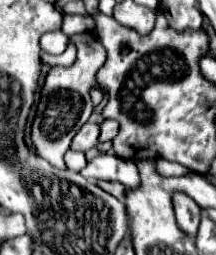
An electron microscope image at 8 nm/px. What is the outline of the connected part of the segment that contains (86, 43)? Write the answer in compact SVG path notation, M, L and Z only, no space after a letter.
M89 31L71 35L69 43L73 43L77 47L77 59L71 67L61 67L61 65L51 67L51 71L47 73L45 83L41 87L41 97L35 107L35 117L31 123L31 149L39 157L43 157L51 165L55 165L57 169L65 169L63 155L71 147L71 139L75 137L75 133L87 123L87 119L93 111L91 95L89 95L91 89L99 89L99 91L103 91L103 95L107 95L107 89L103 85L99 85L97 77L95 77L97 71L107 61L107 53L105 53L103 45L99 45L99 49L97 49L97 39L93 39L93 33L89 33Z

